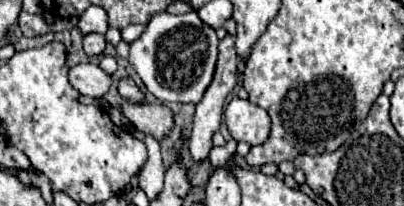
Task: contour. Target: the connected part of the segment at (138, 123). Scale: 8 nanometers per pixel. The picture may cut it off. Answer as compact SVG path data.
M123 103L123 115L145 135L153 135L157 141L163 141L173 129L173 111L165 105L139 105L139 103Z

